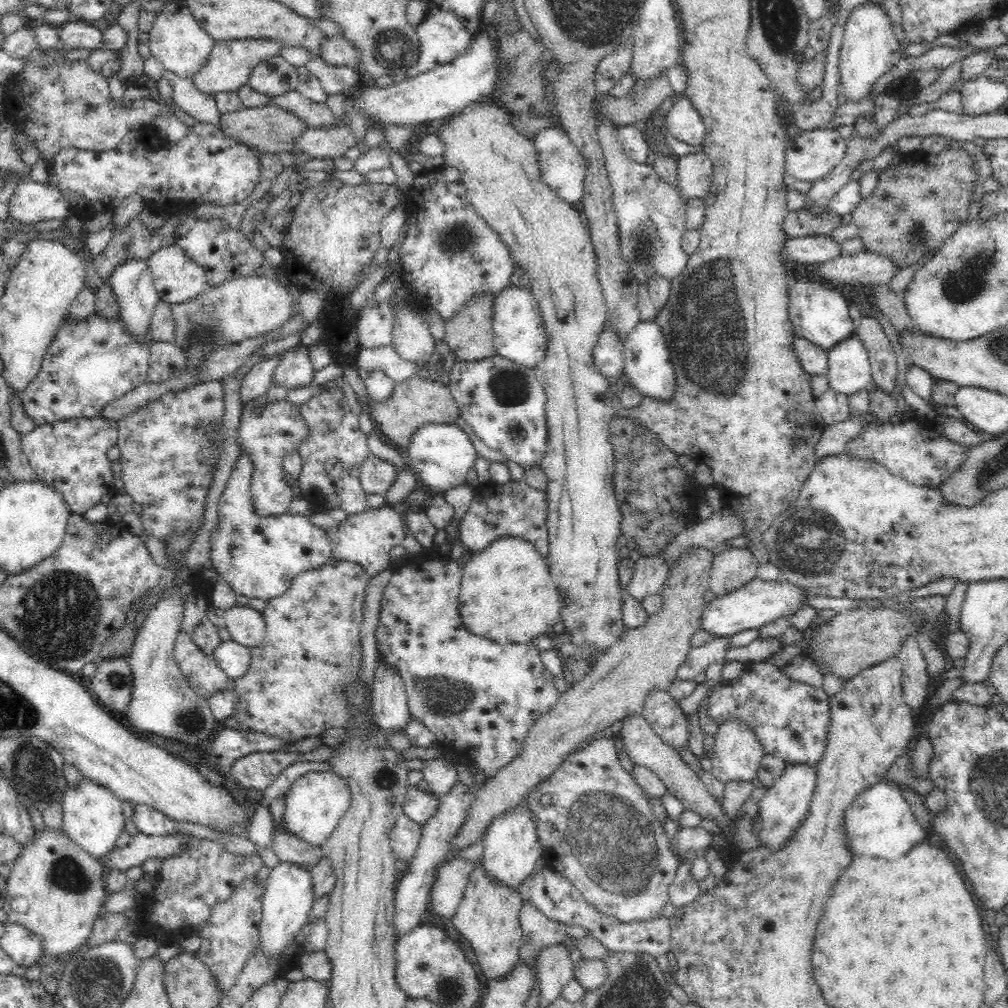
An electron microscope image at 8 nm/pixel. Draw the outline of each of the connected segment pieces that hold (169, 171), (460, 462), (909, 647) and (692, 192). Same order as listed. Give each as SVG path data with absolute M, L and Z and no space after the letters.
M202 123L202 138L196 138L192 146L186 142L180 148L150 148L136 130L130 130L123 142L112 151L84 151L78 148L64 148L58 152L49 163L47 184L56 187L70 206L78 212L92 206L95 210L102 209L113 200L122 201L124 198L140 195L144 206L150 212L158 212L163 216L178 215L202 203L214 203L222 206L246 200L259 183L260 166L257 154L247 145L240 144L236 139L222 133L214 126Z
M425 424L411 438L410 446L404 453L407 465L415 471L419 482L432 494L442 494L466 482L468 470L475 468L478 453L470 437L454 424Z
M915 635L906 636L898 650L896 657L900 659L902 667L903 698L912 711L920 708L928 698L930 677L926 672L926 661L918 647Z
M694 152L677 158L677 184L683 196L704 198L713 178L713 165L703 152Z

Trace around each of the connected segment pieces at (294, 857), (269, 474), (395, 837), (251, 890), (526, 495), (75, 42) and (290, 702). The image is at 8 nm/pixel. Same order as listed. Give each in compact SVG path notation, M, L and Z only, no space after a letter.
M286 830L282 832L272 832L273 842L271 850L276 854L280 861L289 862L302 868L308 869L316 866L316 860L322 858L322 850L320 848L306 848L306 844L295 834L286 834Z
M267 395L257 399L258 404L262 405L262 414L258 417L252 415L252 406L242 406L241 416L239 418L239 426L236 428L237 444L240 447L240 454L244 453L250 457L252 463L251 478L251 499L255 511L260 516L278 516L289 511L290 503L294 498L294 494L290 489L290 484L286 480L286 472L283 467L284 457L291 452L299 450L299 444L306 441L310 436L310 428L305 423L304 417L301 415L299 406L292 401L284 399L268 401Z
M400 814L390 831L389 840L396 859L412 860L421 840L422 825Z
M255 876L247 878L228 900L212 908L207 924L197 930L202 942L199 951L193 955L208 967L212 978L220 987L222 996L236 982L248 956L259 947L259 926L263 917L262 894L264 894L264 884L260 885Z
M524 480L506 481L506 484L490 481L478 484L474 487L469 510L459 521L459 538L465 548L476 553L502 536L517 536L532 543L542 556L547 557L546 504L546 493L532 488Z
M87 20L68 21L59 26L58 40L61 47L74 48L100 48L102 33L94 28Z
M333 559L321 568L296 576L284 595L266 601L261 613L265 620L264 641L250 649L251 662L244 676L233 679L235 686L231 692L236 706L232 717L238 722L238 729L294 742L308 736L321 737L330 728L347 728L349 720L356 715L348 694L354 692L351 688L355 687L362 670L360 632L370 580L362 566Z

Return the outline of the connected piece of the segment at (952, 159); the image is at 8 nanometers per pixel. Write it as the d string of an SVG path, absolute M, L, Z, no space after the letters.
M948 149L936 155L916 151L878 170L875 188L848 217L858 227L857 236L862 238L868 251L889 256L896 266L903 269L916 265L926 250L939 249L949 236L956 234L956 230L967 223L970 194L977 176L973 159L974 156L964 149Z

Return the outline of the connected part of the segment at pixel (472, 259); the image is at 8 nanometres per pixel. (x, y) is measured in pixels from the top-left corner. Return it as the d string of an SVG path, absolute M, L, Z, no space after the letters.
M440 166L426 176L417 175L407 192L407 199L416 203L417 211L408 218L408 229L400 238L398 263L402 280L410 290L430 304L444 322L450 320L476 295L497 295L510 285L516 263L500 236L477 214L467 195L461 172L452 166Z

